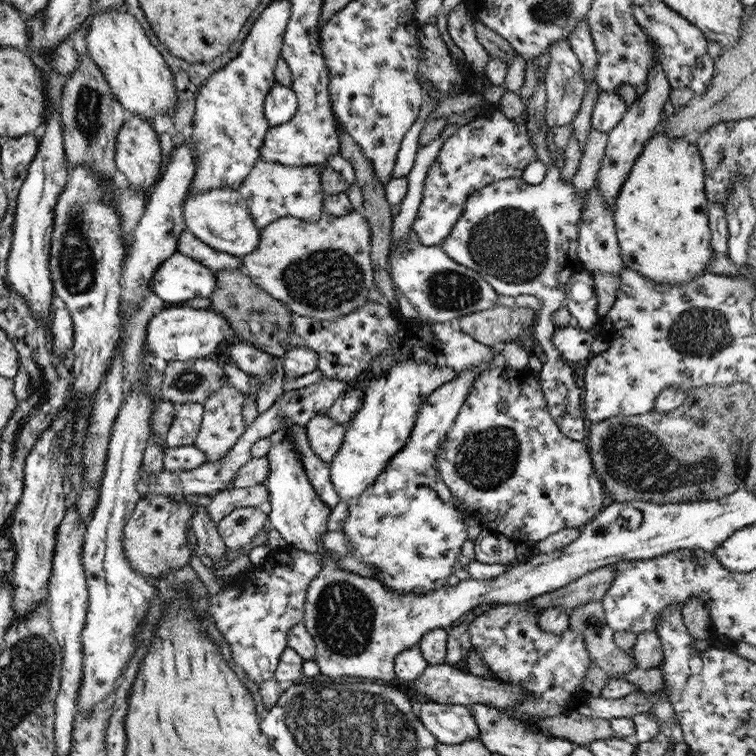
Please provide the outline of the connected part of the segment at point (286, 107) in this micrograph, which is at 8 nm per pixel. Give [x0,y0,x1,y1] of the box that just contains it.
[263,81,296,127]

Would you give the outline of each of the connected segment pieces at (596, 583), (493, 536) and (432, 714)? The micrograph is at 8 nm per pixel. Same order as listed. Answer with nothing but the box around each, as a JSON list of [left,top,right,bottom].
[[532,565,613,612],[473,530,517,564],[416,701,477,744]]

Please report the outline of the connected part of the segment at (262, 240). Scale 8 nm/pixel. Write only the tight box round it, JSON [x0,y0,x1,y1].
[241,210,374,322]

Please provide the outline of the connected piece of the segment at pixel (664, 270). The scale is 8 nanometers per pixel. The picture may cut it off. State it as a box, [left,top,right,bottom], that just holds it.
[613,131,715,286]

